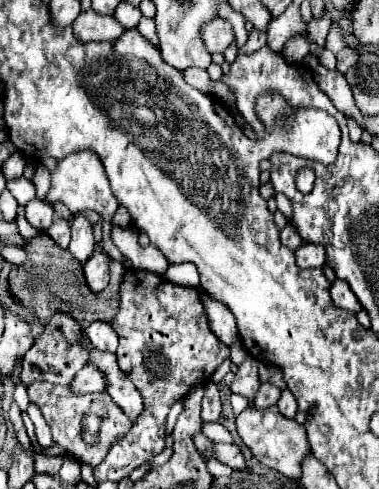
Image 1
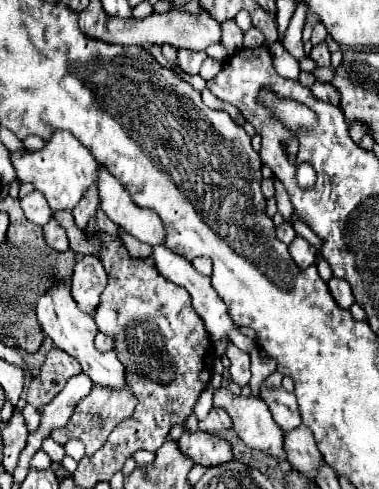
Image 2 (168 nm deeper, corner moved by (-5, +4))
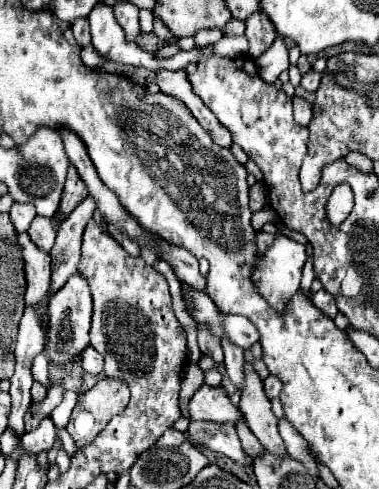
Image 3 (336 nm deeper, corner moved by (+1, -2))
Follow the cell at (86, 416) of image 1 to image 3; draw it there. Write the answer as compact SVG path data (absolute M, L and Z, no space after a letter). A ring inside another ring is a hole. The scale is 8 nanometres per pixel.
M101 379L79 401L69 417L69 435L77 447L87 447L129 403L129 387L119 379Z

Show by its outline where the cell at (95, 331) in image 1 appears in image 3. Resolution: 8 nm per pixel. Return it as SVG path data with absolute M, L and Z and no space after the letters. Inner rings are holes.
M89 345L85 351L83 351L83 357L81 357L81 367L91 373L91 375L99 375L103 371L103 357Z

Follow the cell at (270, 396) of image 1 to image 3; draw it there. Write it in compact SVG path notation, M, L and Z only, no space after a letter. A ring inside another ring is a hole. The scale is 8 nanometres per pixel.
M269 375L269 377L263 381L263 385L265 385L265 395L267 395L269 399L275 399L275 397L279 397L279 393L281 393L281 387L283 387L281 379L277 379L275 375Z

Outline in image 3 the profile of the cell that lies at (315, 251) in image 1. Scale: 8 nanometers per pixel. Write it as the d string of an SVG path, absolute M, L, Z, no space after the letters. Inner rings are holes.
M277 235L273 247L269 247L269 251L265 251L253 271L253 281L257 285L257 289L261 291L261 295L269 301L269 305L273 309L285 309L285 303L299 291L299 281L301 281L301 269L305 265L305 245L285 237L285 235Z

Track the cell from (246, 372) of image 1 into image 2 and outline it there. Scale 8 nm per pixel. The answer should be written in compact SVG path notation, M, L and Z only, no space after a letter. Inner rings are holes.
M227 343L227 347L225 347L225 355L227 355L229 361L231 361L229 371L231 371L233 381L235 381L239 387L245 387L245 385L249 383L249 379L251 379L249 355L243 353L241 349L237 349L237 347L231 345L231 343Z

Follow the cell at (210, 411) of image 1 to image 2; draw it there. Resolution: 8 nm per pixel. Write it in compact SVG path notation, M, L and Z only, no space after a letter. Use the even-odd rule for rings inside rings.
M211 409L209 415L199 421L199 429L201 431L207 431L207 433L217 433L217 431L225 431L225 429L231 429L233 423L231 423L231 417L227 417L227 411L225 409Z

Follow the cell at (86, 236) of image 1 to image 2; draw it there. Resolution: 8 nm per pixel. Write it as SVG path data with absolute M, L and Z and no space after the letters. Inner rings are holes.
M91 185L85 195L81 197L81 201L73 207L73 217L75 217L75 223L79 229L85 229L87 227L87 221L97 213L99 209L99 197L97 197L97 187Z

